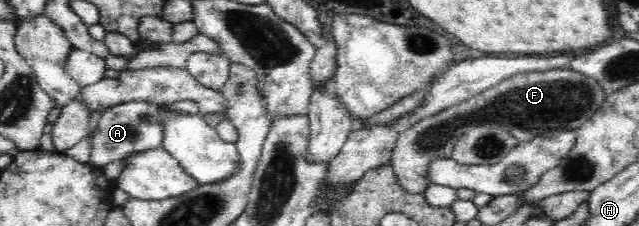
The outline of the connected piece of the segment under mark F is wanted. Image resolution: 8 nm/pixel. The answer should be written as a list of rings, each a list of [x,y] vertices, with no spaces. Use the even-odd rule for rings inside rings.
[[[566,67],[546,71],[517,73],[490,86],[459,104],[417,121],[403,130],[395,142],[390,165],[398,184],[409,194],[426,190],[429,181],[429,164],[437,158],[452,158],[457,140],[477,126],[502,128],[518,141],[535,137],[555,138],[562,132],[576,131],[595,114],[605,102],[606,92],[592,78]]]

